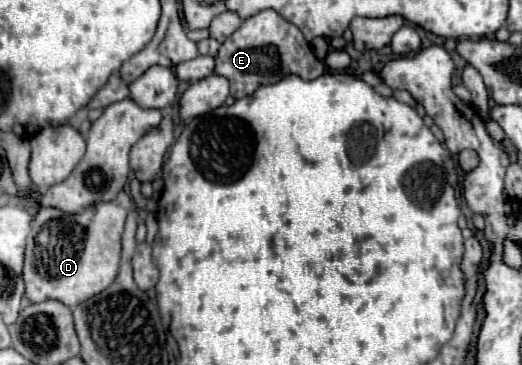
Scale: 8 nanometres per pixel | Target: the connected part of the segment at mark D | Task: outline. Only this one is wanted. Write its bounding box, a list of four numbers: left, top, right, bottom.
[26,192,132,308]

